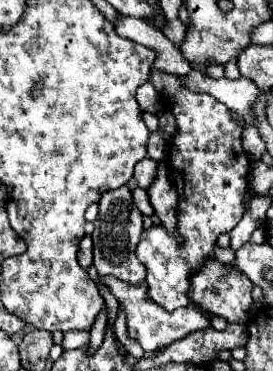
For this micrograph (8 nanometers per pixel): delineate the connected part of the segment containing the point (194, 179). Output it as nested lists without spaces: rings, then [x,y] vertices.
[[[151,68],[151,86],[163,96],[177,120],[167,156],[173,182],[179,194],[177,234],[167,232],[163,224],[151,224],[143,230],[137,244],[137,260],[147,268],[149,296],[165,310],[189,306],[191,276],[213,254],[219,234],[231,232],[245,212],[251,162],[243,150],[243,124],[237,124],[227,108],[211,94],[193,92],[185,86],[185,76],[175,76]]]

